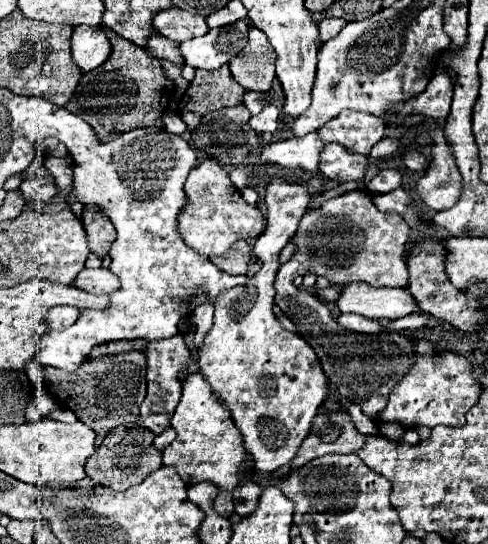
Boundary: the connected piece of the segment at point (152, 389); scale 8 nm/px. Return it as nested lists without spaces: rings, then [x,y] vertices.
[[[177,333],[171,339],[149,341],[145,347],[145,357],[147,357],[147,395],[145,401],[141,403],[141,423],[143,427],[151,429],[157,435],[159,431],[163,431],[163,427],[171,423],[171,415],[181,399],[181,377],[183,371],[187,369],[191,353],[183,333]]]

